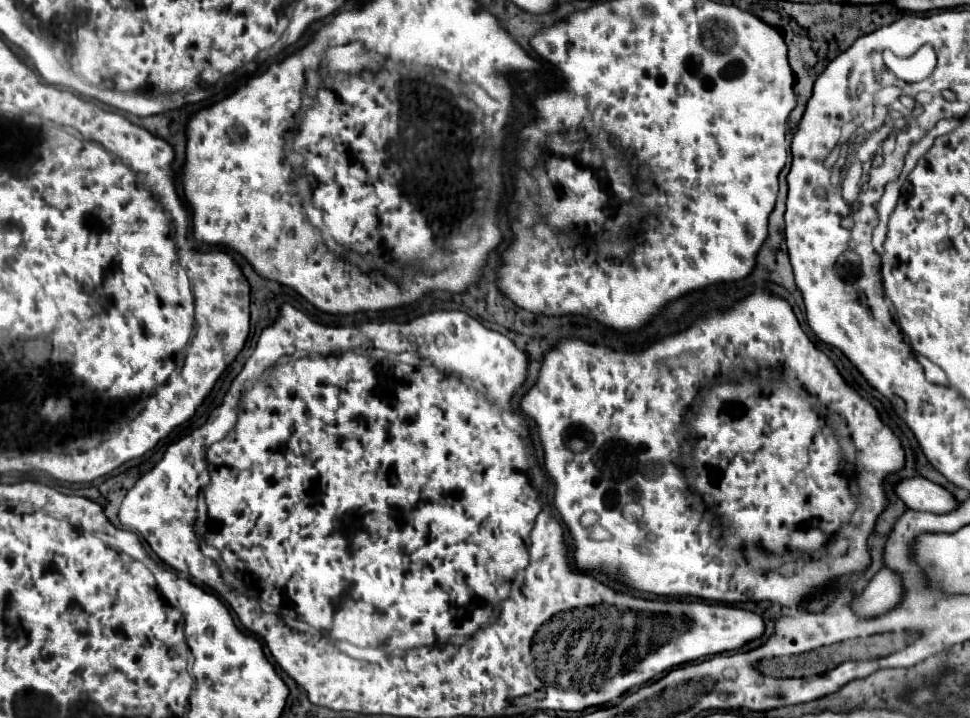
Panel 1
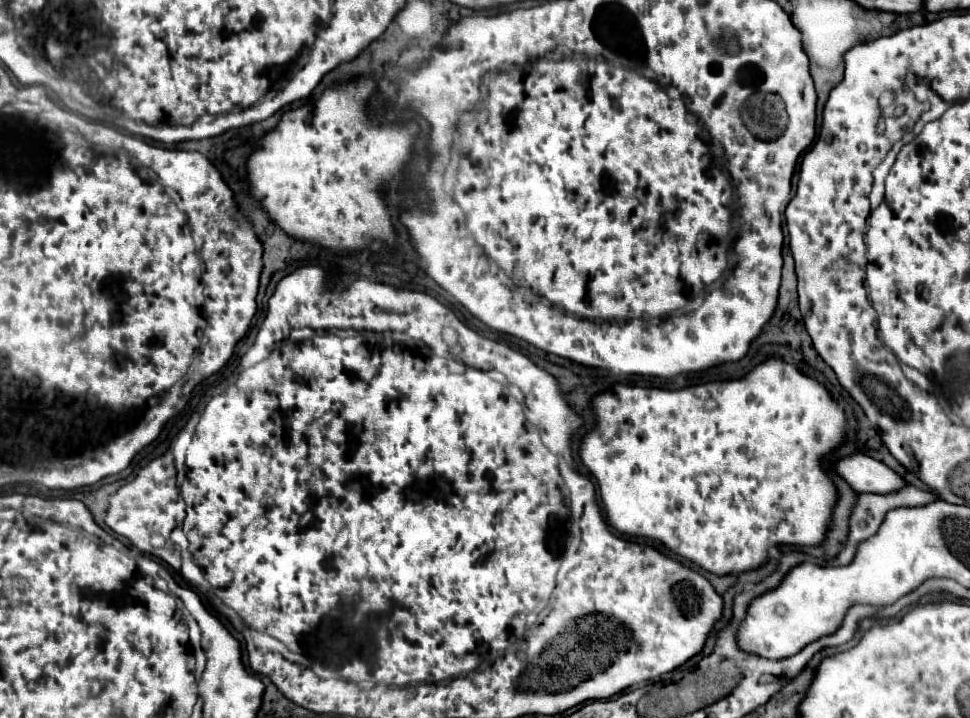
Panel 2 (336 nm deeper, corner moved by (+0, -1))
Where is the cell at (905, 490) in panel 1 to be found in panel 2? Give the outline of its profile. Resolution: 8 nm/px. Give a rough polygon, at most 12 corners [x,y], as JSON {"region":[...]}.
{"region":[[861,452],[835,472],[857,492],[889,494],[905,480]]}

